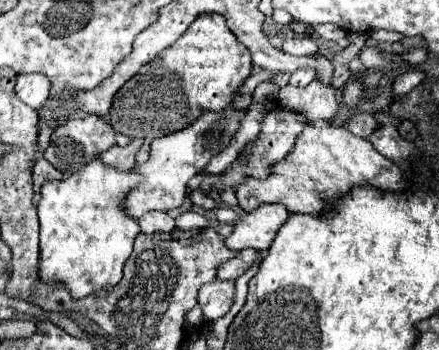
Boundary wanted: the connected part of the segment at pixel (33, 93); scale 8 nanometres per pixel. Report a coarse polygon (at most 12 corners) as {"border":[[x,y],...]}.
{"border":[[44,74],[18,76],[16,94],[30,108],[48,100]]}

